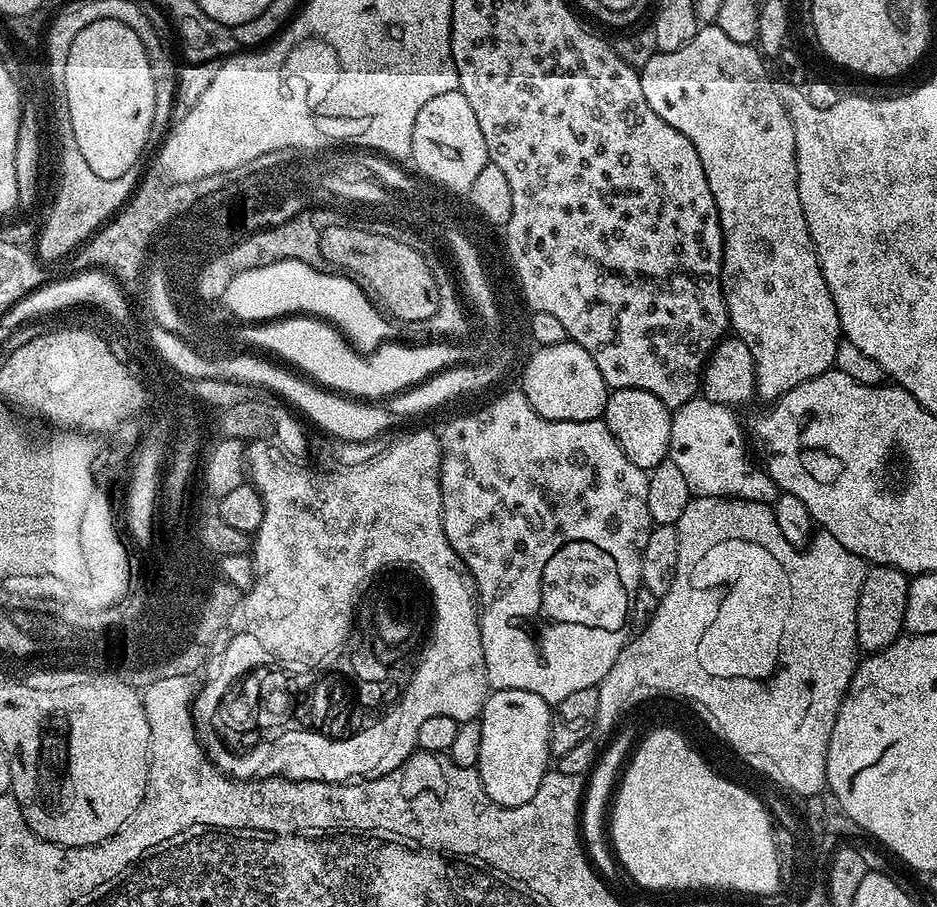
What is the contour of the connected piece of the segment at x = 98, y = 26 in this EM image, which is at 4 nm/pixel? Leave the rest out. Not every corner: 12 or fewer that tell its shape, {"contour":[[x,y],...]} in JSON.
{"contour":[[130,26],[78,34],[65,90],[100,176],[136,160],[157,82]]}

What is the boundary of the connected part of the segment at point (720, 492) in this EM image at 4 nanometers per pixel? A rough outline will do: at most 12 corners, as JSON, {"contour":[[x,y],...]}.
{"contour":[[697,398],[672,412],[668,459],[693,497],[771,505],[733,409]]}

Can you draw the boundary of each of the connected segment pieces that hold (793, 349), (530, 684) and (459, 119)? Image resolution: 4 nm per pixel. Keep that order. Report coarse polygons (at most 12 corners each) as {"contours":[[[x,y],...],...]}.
{"contours":[[[759,47],[639,69],[702,158],[728,323],[775,402],[835,365],[794,128]],[[520,390],[439,433],[489,689],[625,646],[654,527],[603,419]],[[438,94],[414,118],[421,168],[452,188],[490,163],[466,94]]]}

